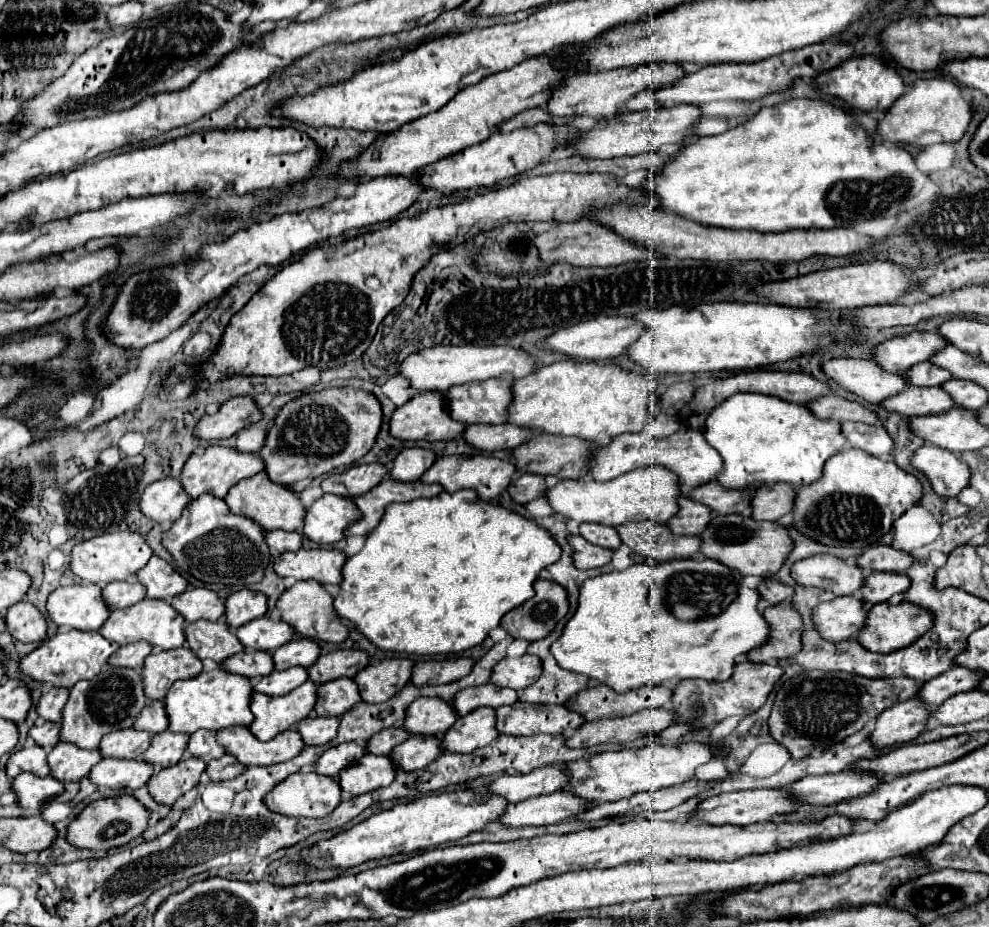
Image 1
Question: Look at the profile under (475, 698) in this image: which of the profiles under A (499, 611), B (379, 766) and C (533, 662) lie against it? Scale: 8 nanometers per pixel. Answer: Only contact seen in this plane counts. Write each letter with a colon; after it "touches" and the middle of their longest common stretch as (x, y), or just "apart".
A: apart
B: apart
C: touches (504, 687)

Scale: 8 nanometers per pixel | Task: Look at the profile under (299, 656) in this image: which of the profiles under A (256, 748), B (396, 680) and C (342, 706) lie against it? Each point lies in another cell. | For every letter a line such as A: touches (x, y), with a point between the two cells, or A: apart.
A: apart
B: apart
C: apart

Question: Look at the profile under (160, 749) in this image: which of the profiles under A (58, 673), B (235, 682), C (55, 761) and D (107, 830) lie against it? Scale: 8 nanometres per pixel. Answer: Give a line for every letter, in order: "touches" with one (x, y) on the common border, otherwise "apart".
A: apart
B: touches (177, 733)
C: apart
D: apart

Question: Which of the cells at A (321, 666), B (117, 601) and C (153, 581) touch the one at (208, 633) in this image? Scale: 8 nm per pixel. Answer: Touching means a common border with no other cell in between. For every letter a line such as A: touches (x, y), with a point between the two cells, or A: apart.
A: apart
B: apart
C: apart

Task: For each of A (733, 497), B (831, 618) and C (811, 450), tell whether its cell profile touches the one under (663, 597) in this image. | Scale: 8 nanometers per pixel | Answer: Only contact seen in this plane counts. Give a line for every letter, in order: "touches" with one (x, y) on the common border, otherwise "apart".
A: apart
B: apart
C: apart

